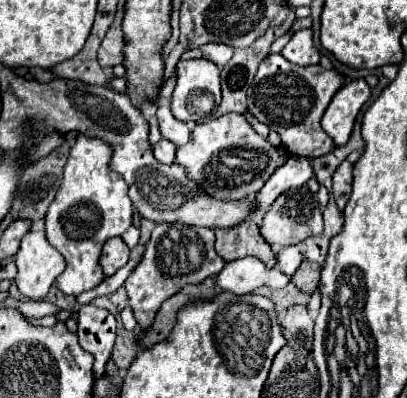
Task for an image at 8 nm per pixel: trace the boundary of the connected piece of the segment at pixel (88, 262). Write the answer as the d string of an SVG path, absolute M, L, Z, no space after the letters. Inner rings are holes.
M79 134L69 152L63 182L45 216L47 240L65 256L67 262L65 272L55 280L55 284L61 292L71 296L79 296L103 282L105 274L99 264L101 248L109 238L121 236L133 222L133 204L127 196L127 184L117 172L109 170L109 158L109 144Z

